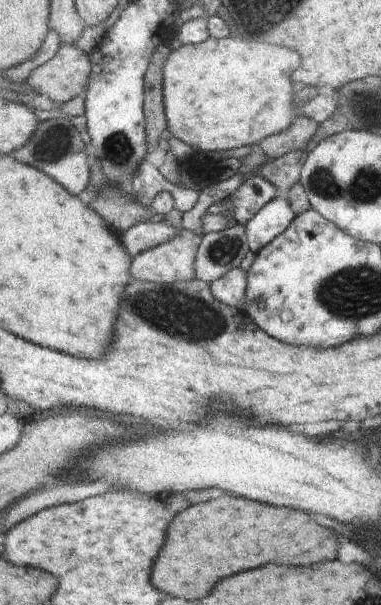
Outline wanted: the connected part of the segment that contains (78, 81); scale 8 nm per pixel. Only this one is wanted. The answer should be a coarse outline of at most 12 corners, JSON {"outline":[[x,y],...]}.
{"outline":[[61,44],[28,86],[56,104],[84,96],[88,54]]}

